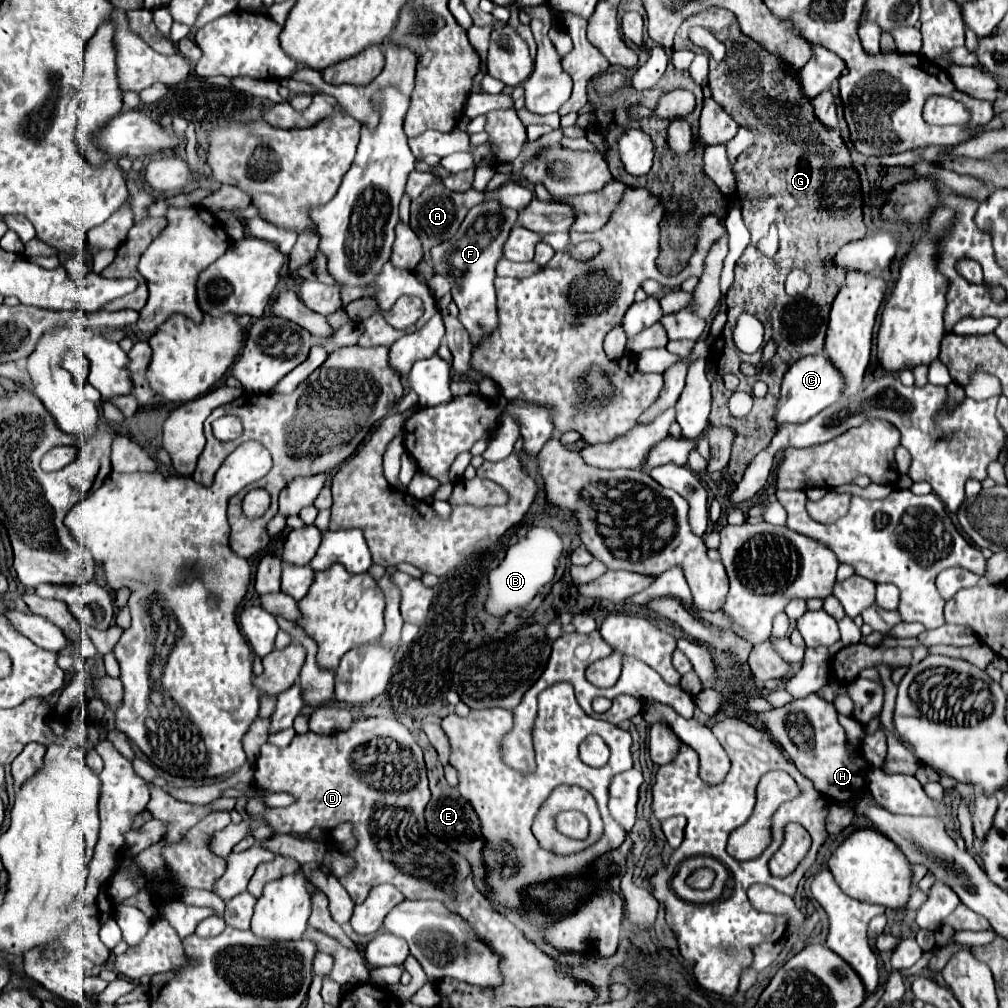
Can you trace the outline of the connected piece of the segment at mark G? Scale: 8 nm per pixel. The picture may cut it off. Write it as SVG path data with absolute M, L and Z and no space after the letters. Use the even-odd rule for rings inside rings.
M711 7L685 19L685 23L681 23L677 29L675 49L695 51L695 45L687 39L691 25L707 27L719 41L727 45L727 55L721 63L711 59L709 87L713 91L713 99L739 125L751 129L757 139L755 147L741 153L735 165L741 215L751 233L751 243L737 261L735 281L725 295L729 317L727 325L721 333L721 339L717 339L713 349L709 349L707 357L707 375L713 389L713 409L709 421L711 425L729 425L737 433L729 473L731 479L739 483L745 467L757 453L769 447L777 431L773 415L777 413L781 377L791 363L805 355L821 353L825 347L829 309L847 275L845 267L837 267L833 263L833 253L837 253L849 241L865 237L867 227L863 221L863 193L859 193L861 179L853 165L851 151L841 137L841 129L825 127L815 119L813 105L801 91L797 71L785 67L781 57L745 37L745 33L737 27L735 15L721 7ZM771 223L779 229L779 251L773 257L763 257L757 251L757 243L769 233ZM793 269L803 269L811 277L809 289L803 297L789 297L785 293L785 279ZM741 313L759 317L767 329L767 339L775 339L779 347L775 357L777 369L771 373L771 381L769 371L765 369L753 377L747 377L739 371L741 363L757 365L761 361L761 351L745 355L733 343L733 331ZM725 373L739 375L741 391L751 391L755 381L765 381L769 385L769 393L763 399L753 397L753 409L743 419L735 419L729 413L727 403L731 391L723 387Z

